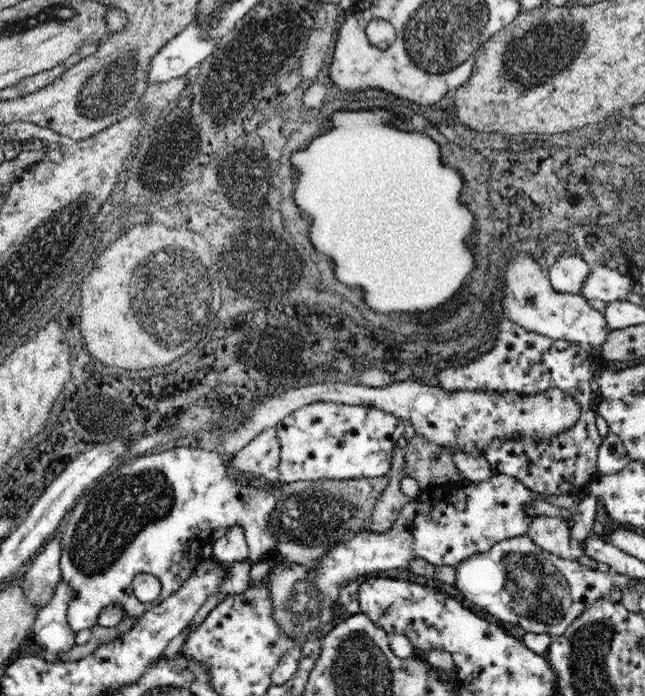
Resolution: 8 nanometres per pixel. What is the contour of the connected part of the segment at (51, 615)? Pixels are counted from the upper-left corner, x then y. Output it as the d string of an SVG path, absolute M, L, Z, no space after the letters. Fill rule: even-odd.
M58 582L52 602L44 610L38 610L38 616L30 630L32 640L44 652L50 652L54 658L60 652L70 652L72 648L78 646L76 644L78 632L74 632L68 624L68 604L72 598L74 590L68 584Z

